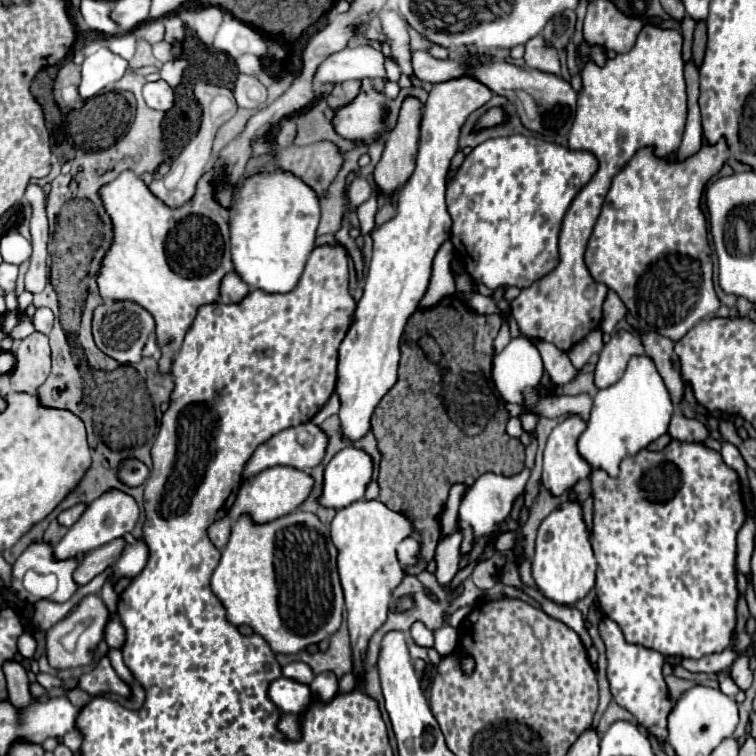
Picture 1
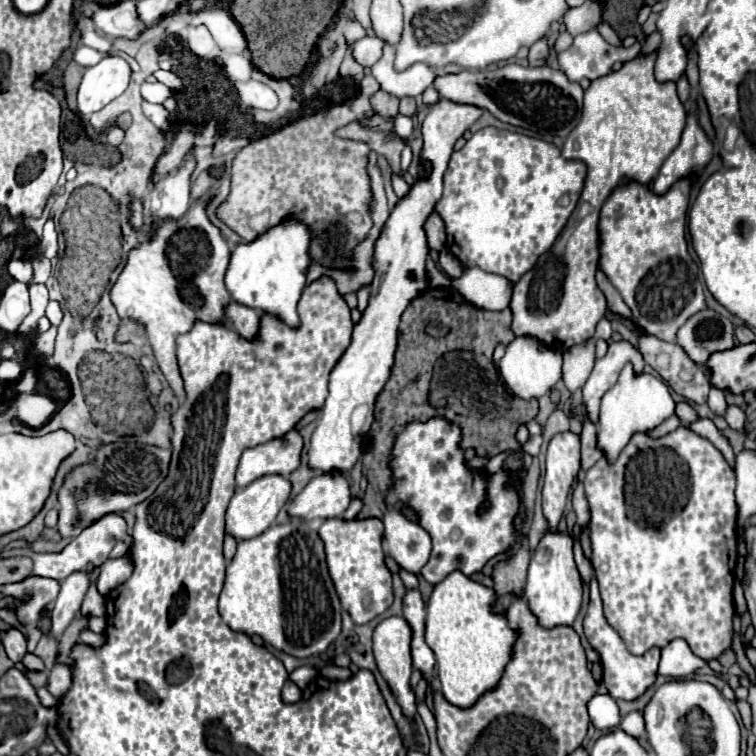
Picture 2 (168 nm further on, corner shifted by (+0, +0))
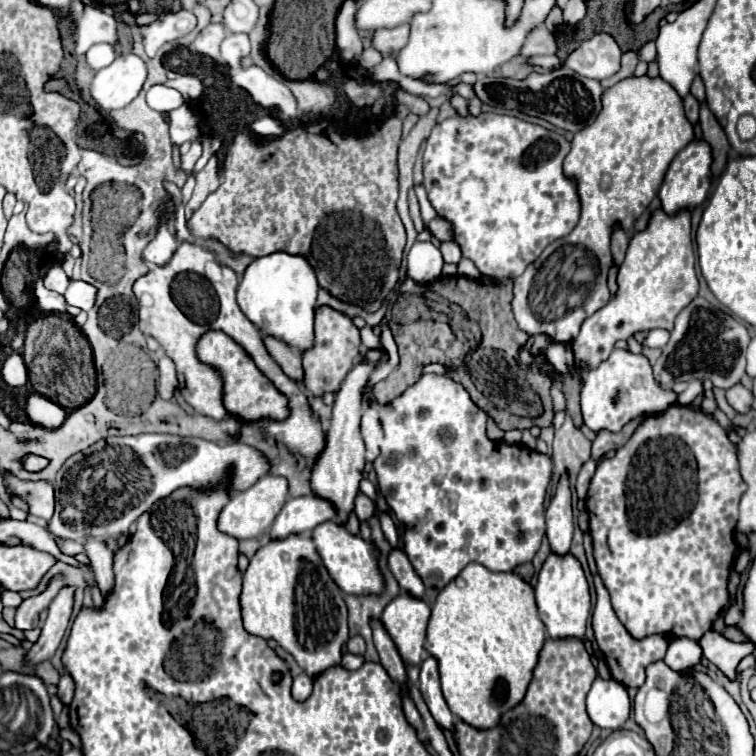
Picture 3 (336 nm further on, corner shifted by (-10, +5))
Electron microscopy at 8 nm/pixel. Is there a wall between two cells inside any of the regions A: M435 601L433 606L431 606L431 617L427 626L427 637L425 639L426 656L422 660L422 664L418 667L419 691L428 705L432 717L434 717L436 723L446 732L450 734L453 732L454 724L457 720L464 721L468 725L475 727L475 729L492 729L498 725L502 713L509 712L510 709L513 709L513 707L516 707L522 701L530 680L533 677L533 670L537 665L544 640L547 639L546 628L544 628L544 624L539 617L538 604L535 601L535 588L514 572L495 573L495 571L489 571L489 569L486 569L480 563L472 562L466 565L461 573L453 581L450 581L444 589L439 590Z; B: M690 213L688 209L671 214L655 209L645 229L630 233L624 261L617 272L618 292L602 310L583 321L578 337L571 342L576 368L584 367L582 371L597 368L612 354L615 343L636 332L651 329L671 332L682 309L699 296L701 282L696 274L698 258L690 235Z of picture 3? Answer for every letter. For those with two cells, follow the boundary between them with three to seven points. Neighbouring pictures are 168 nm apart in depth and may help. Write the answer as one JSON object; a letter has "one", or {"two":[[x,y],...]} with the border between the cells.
{"A":{"two":[[426,654],[432,655],[437,661],[438,683],[442,696],[457,719]]},"B":"one"}

